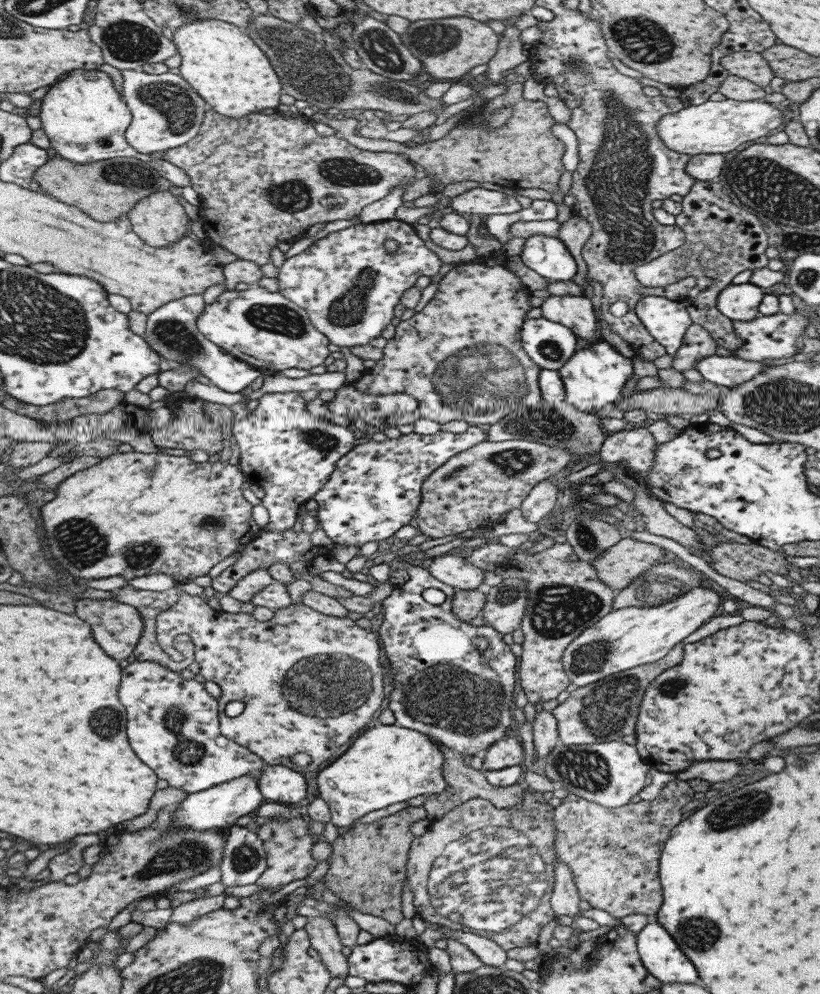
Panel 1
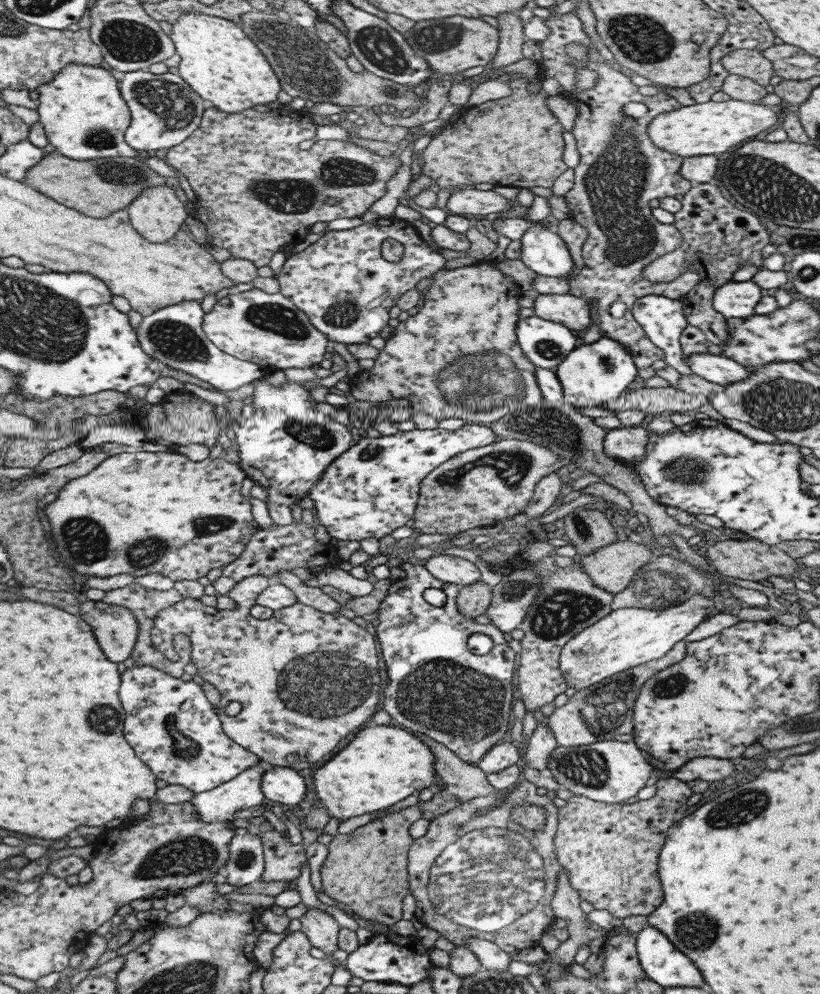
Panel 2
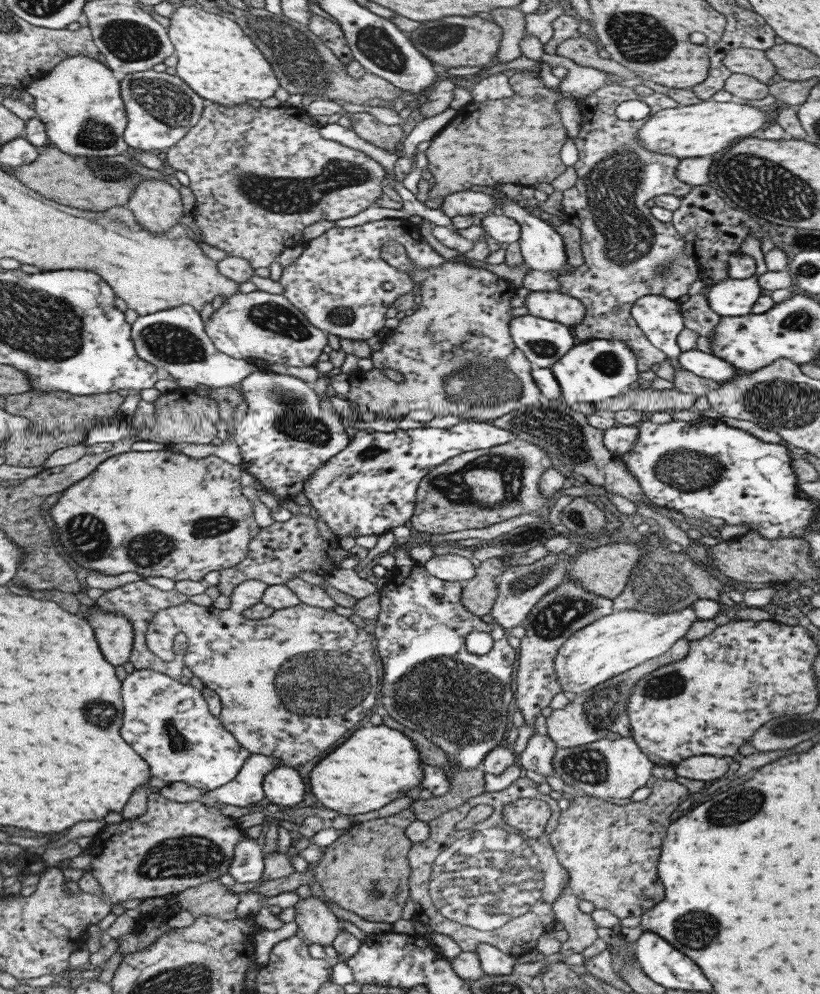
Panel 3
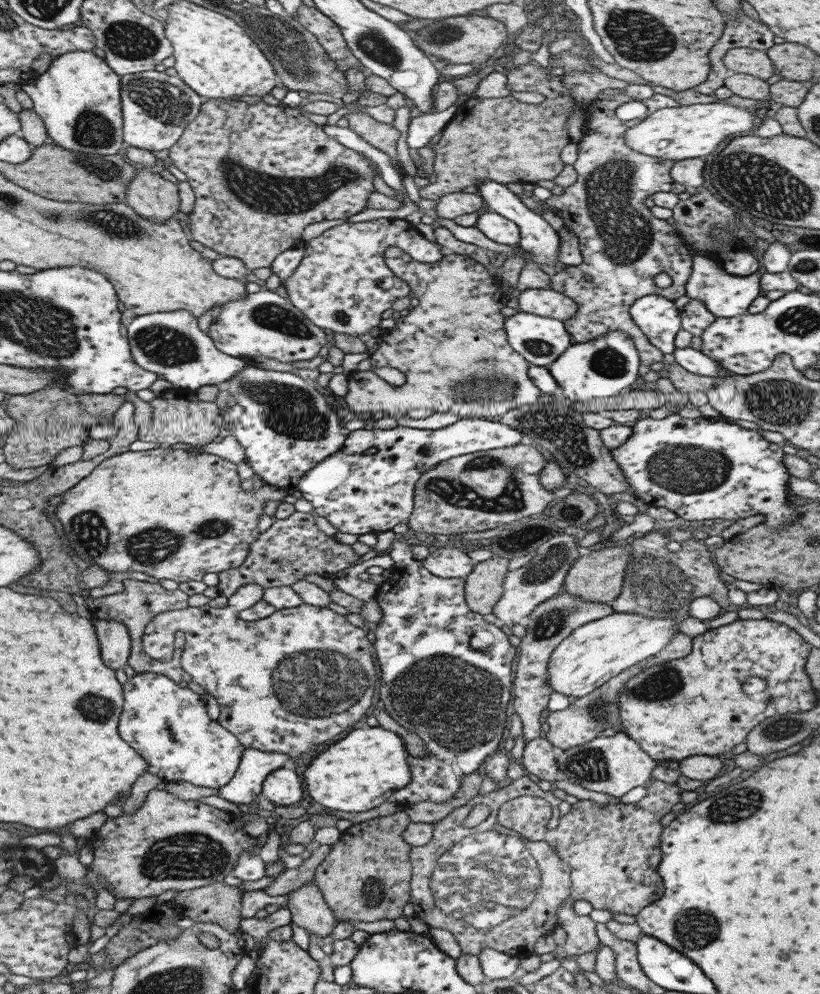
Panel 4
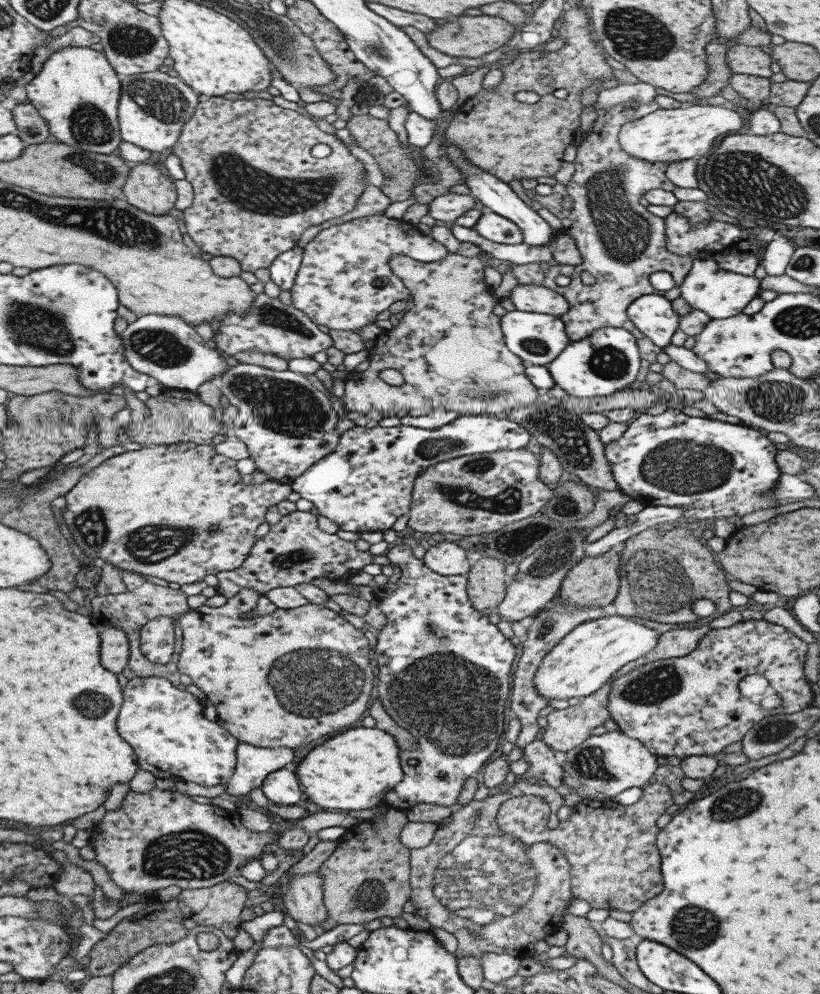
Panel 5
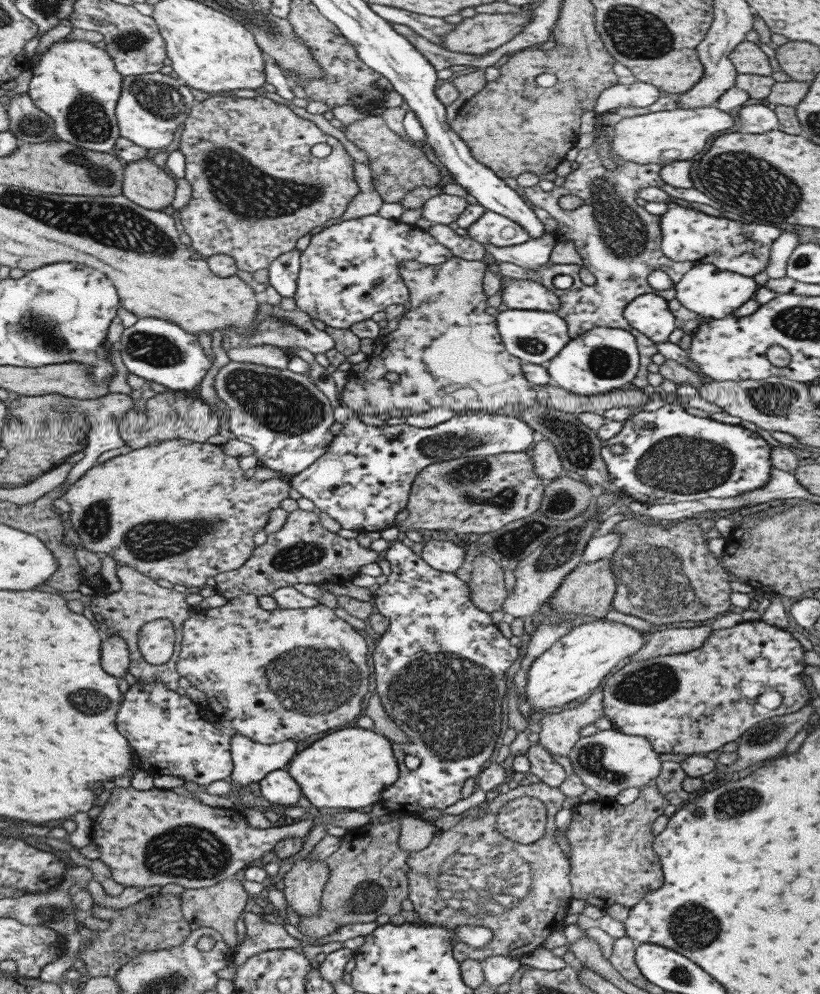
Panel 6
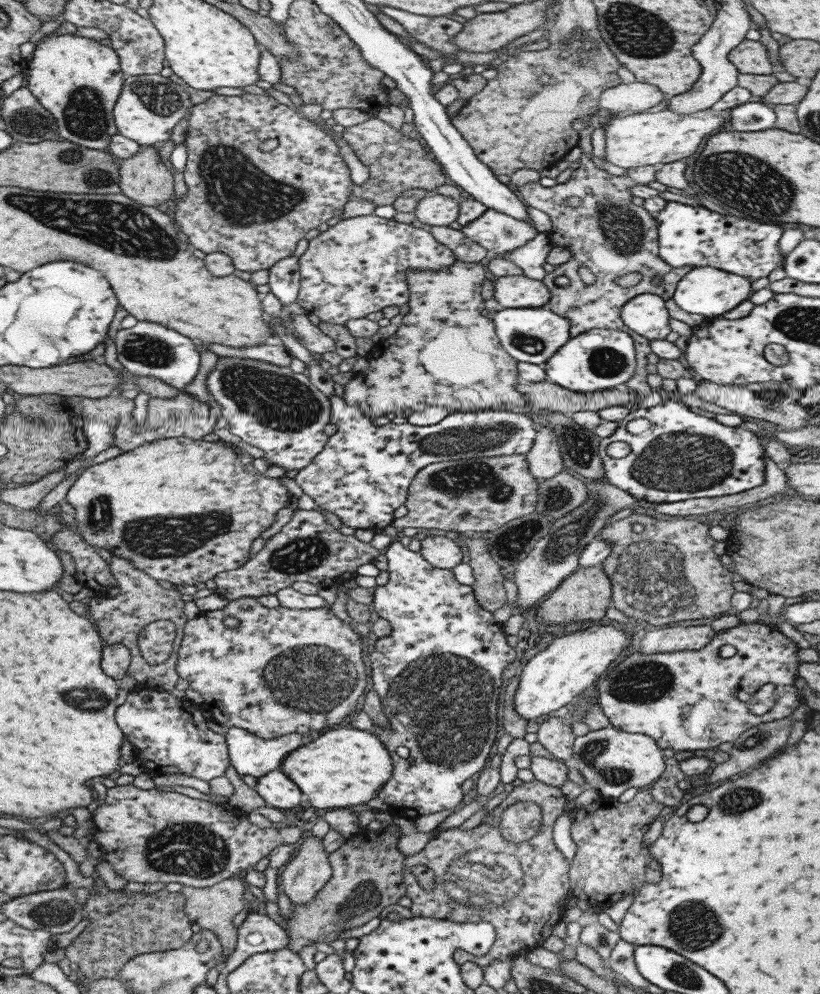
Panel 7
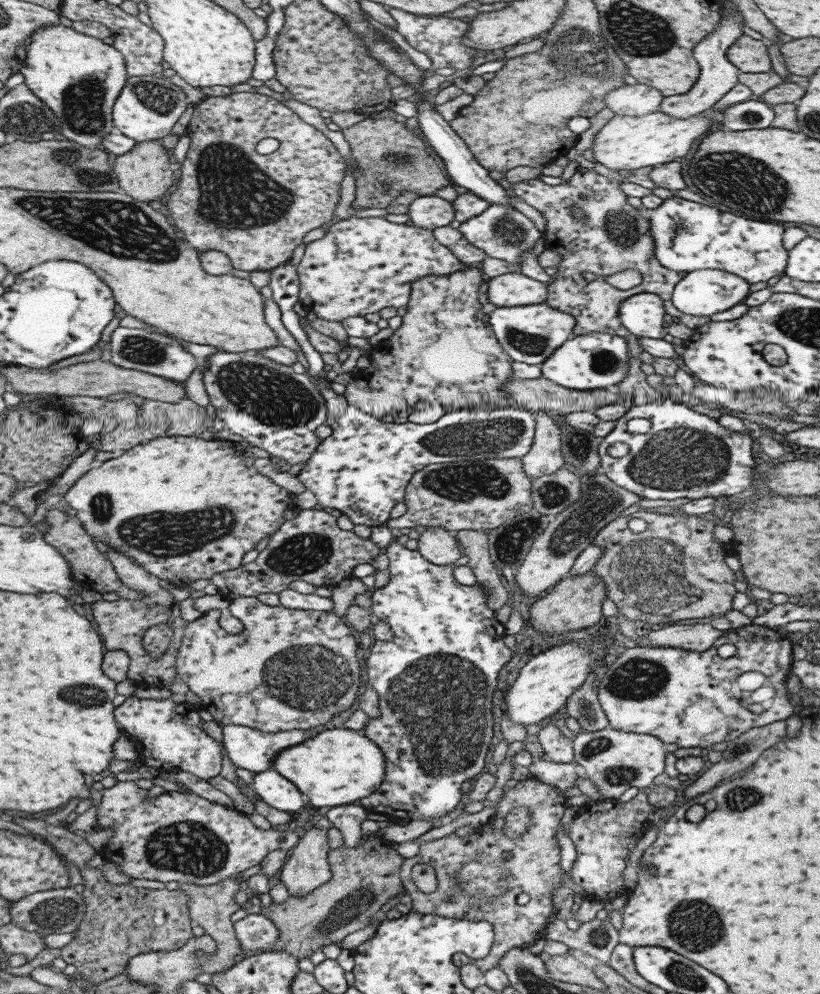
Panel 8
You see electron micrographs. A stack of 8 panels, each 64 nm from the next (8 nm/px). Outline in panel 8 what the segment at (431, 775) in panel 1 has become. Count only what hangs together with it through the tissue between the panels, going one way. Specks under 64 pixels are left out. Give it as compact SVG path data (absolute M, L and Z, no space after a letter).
M339 724L328 728L333 730L319 730L315 738L280 750L271 763L277 774L295 785L311 809L351 804L371 794L383 780L384 756L362 731L349 730Z

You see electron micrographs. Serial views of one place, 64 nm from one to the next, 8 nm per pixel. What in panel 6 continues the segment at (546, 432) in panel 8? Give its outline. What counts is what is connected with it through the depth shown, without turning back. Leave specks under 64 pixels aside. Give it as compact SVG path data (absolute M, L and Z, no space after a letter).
M541 439L535 443L530 459L533 463L533 473L544 483L555 480L563 474L563 468L551 442Z

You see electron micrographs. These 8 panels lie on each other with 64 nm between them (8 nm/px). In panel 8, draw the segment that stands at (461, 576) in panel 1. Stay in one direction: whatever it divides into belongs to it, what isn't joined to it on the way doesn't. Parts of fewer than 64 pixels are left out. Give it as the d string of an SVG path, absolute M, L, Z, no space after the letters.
M427 525L416 538L416 551L436 565L451 564L459 558L459 547L450 531Z

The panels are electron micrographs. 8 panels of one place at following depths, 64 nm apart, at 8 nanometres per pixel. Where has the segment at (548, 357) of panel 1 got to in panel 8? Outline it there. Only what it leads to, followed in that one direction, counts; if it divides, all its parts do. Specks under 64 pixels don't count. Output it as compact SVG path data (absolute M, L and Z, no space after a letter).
M544 302L525 306L495 307L489 313L488 325L495 339L511 361L540 365L563 342L574 338L575 319L570 314L548 307Z

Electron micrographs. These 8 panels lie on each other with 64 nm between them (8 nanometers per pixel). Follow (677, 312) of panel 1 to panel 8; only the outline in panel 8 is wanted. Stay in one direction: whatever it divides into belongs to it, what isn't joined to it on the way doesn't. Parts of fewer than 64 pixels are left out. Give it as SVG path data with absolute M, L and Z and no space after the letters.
M653 293L634 294L618 306L620 323L641 338L663 339L668 333L663 314L663 301Z

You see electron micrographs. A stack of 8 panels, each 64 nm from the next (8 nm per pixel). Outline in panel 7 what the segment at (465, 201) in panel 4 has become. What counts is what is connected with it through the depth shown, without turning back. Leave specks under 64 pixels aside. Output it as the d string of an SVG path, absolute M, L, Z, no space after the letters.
M431 193L420 198L415 205L413 214L415 220L431 226L448 226L458 213L458 201L437 193Z

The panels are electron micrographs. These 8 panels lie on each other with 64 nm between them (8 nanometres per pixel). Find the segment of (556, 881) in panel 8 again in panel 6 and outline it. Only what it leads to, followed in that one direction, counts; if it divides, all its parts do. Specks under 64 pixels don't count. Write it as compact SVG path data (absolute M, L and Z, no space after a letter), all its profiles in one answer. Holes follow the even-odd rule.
M538 781L526 786L517 785L513 789L503 789L497 793L491 801L487 802L484 815L478 819L478 806L461 814L461 820L448 830L437 831L430 841L430 845L417 853L409 853L407 856L407 885L408 899L411 901L413 912L424 923L444 926L453 930L459 925L484 926L492 932L490 940L482 949L473 949L456 942L452 947L452 958L457 963L463 960L481 961L491 956L507 956L519 958L531 953L542 945L543 941L551 932L564 926L563 919L567 912L570 900L569 869L570 862L556 844L553 833L556 832L554 816L561 810L561 802L565 796L557 787L547 786ZM532 796L540 800L547 809L545 836L529 845L521 845L505 839L496 829L496 815L499 809L513 798ZM455 848L459 849L455 852ZM453 852L455 852L453 854ZM433 868L438 871L437 877L433 878ZM498 879L498 880L497 880Z

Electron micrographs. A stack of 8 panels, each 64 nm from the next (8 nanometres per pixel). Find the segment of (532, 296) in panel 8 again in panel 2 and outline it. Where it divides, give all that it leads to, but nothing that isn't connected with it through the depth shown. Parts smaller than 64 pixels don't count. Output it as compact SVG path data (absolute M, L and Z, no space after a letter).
M539 294L533 300L533 314L562 324L579 337L591 325L586 300L567 294Z

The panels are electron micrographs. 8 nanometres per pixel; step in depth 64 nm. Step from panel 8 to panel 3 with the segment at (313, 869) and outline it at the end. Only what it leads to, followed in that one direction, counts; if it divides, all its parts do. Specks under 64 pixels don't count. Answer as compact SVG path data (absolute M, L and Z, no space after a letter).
M315 896L299 897L294 908L294 923L309 944L321 947L332 946L332 940L339 930L338 919L329 907Z

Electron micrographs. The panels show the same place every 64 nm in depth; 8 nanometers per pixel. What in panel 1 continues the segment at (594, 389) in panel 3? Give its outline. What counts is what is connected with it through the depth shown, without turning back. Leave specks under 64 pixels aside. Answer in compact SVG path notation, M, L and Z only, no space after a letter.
M603 339L593 346L578 346L571 358L556 371L563 384L564 402L575 410L591 414L605 404L617 404L620 401L621 388L631 377L633 368L631 359L623 358L611 344Z

